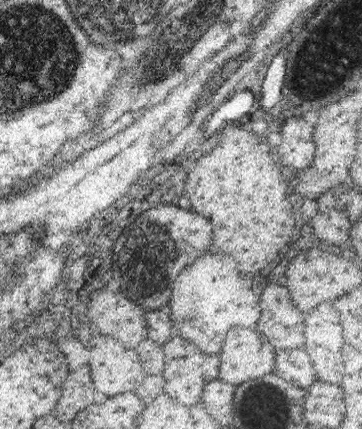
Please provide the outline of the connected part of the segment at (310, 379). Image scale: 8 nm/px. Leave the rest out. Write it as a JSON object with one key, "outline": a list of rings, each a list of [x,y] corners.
{"outline":[[[305,333],[295,335],[297,343],[291,345],[291,347],[285,347],[285,349],[275,347],[275,353],[277,353],[275,371],[277,371],[279,377],[295,383],[297,387],[305,387],[307,389],[315,381],[323,381],[323,379],[317,379],[313,361],[311,361],[309,351],[307,351],[307,339],[303,335]]]}

